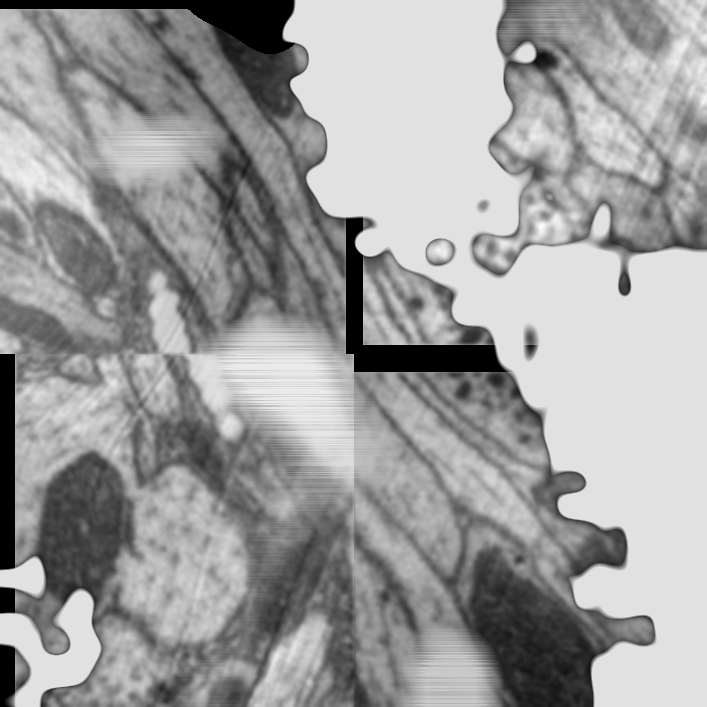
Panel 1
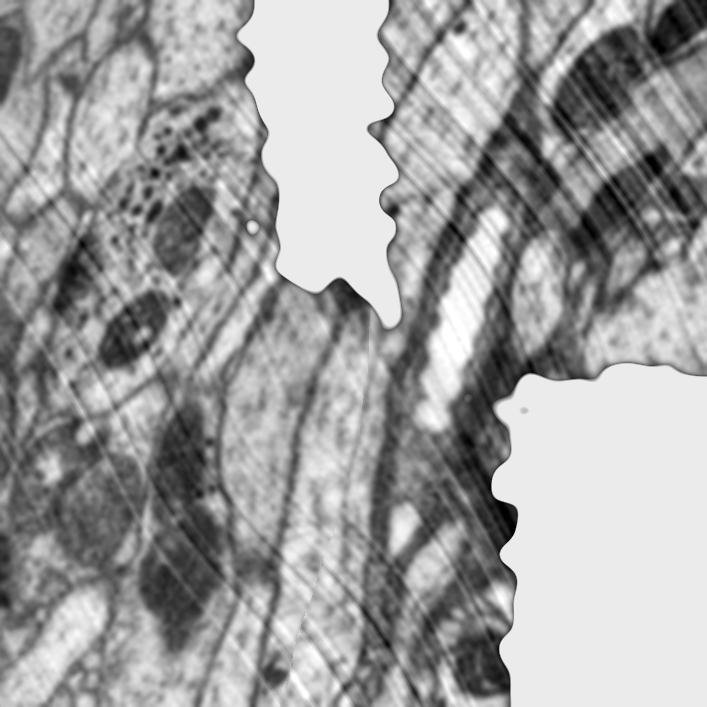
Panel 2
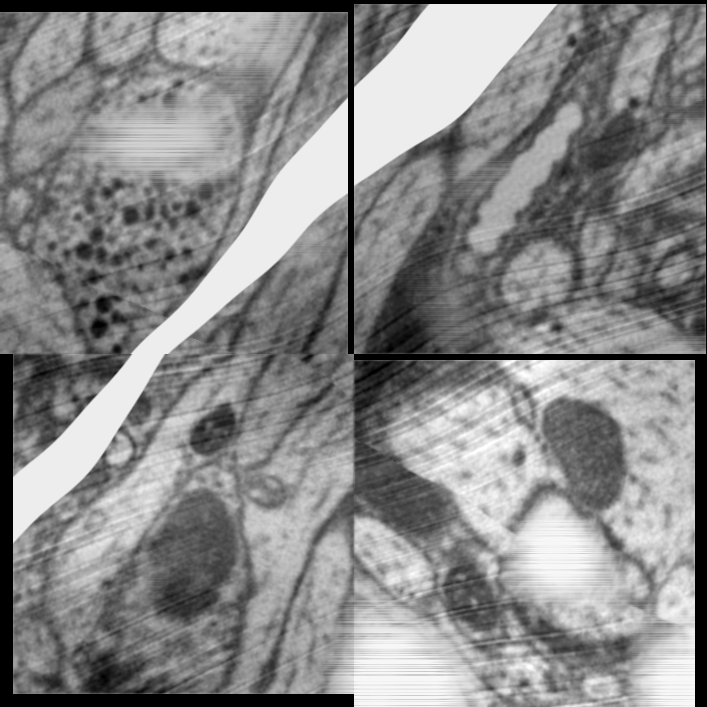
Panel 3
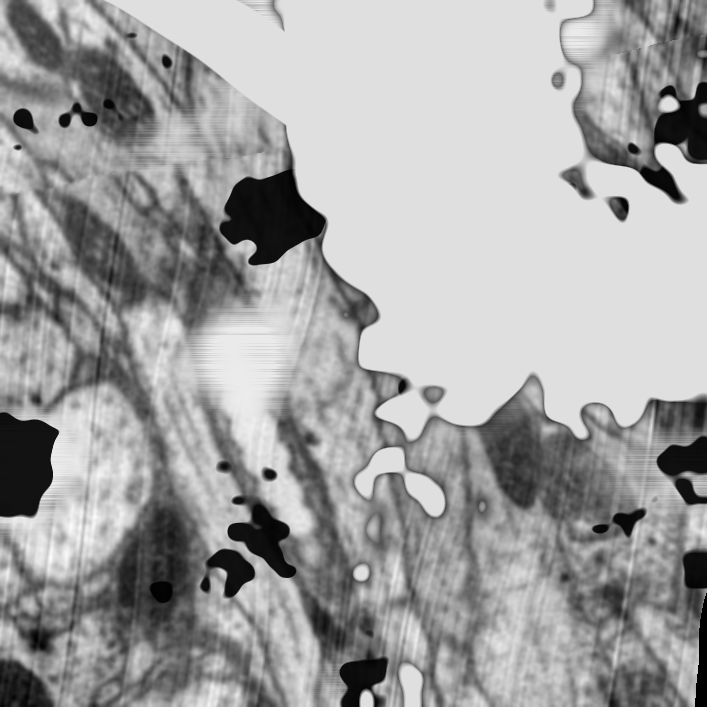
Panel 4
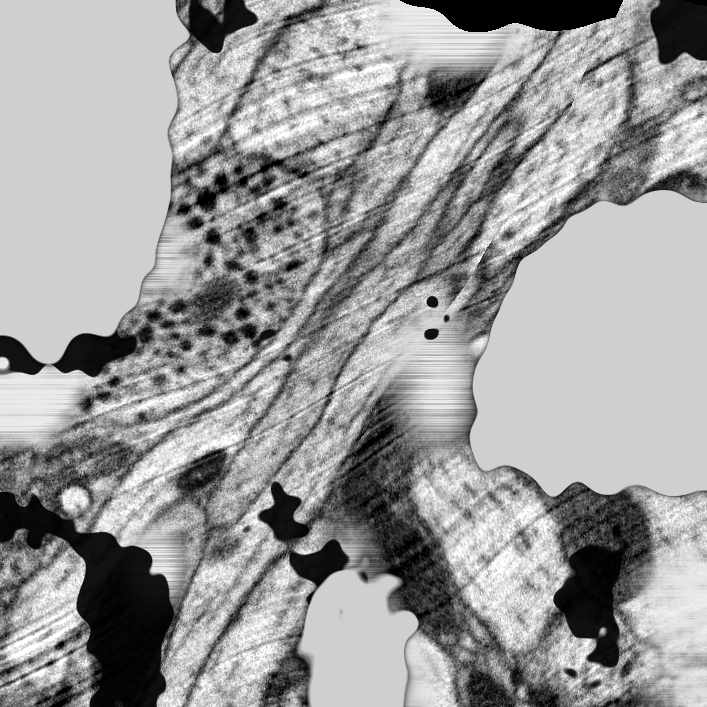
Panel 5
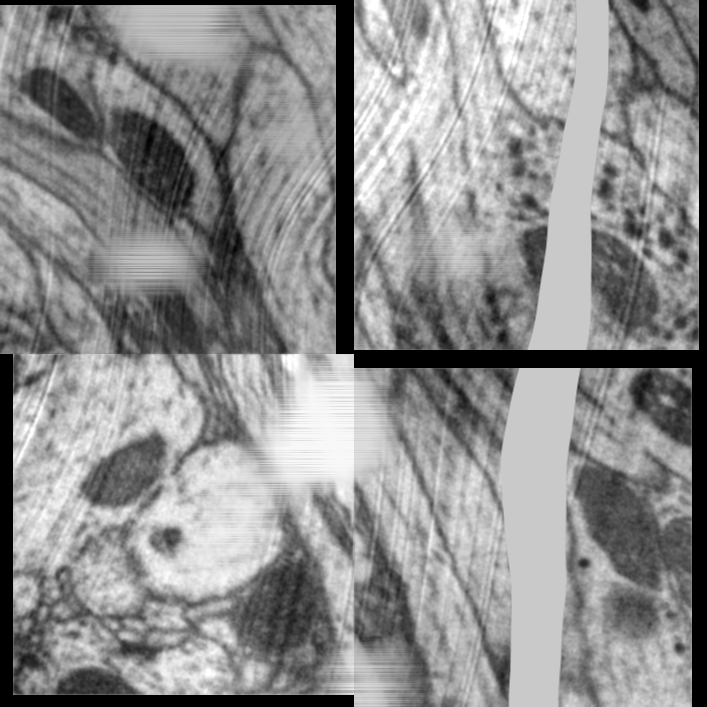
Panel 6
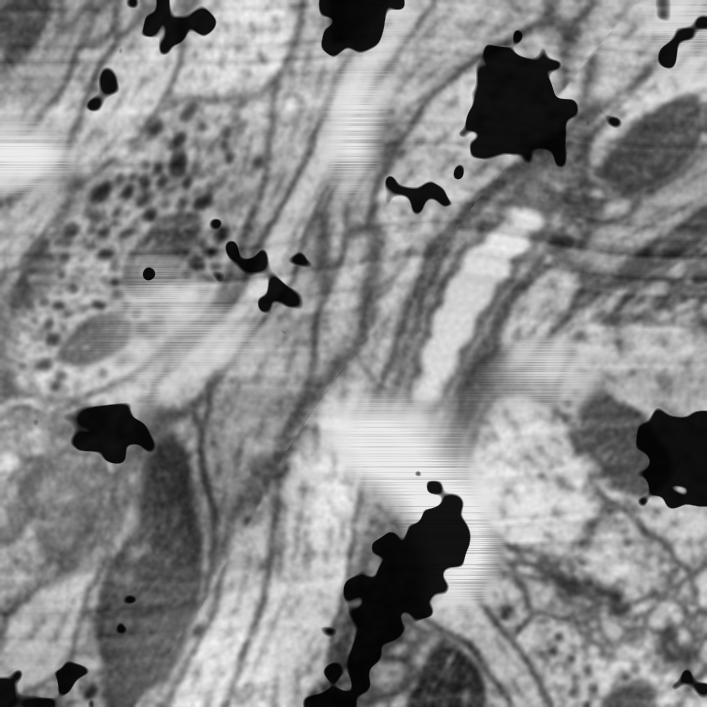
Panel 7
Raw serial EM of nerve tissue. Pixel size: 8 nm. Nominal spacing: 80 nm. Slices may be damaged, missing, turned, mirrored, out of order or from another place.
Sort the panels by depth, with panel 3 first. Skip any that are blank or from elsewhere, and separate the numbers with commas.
3, 5, 1, 7, 2, 6, 4

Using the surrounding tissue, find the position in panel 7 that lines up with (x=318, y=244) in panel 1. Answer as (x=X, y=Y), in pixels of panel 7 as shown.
(x=304, y=176)

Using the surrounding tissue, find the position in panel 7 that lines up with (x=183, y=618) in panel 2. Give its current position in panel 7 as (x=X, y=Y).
(x=137, y=661)

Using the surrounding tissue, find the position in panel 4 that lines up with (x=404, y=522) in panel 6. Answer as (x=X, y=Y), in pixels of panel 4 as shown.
(x=331, y=404)

